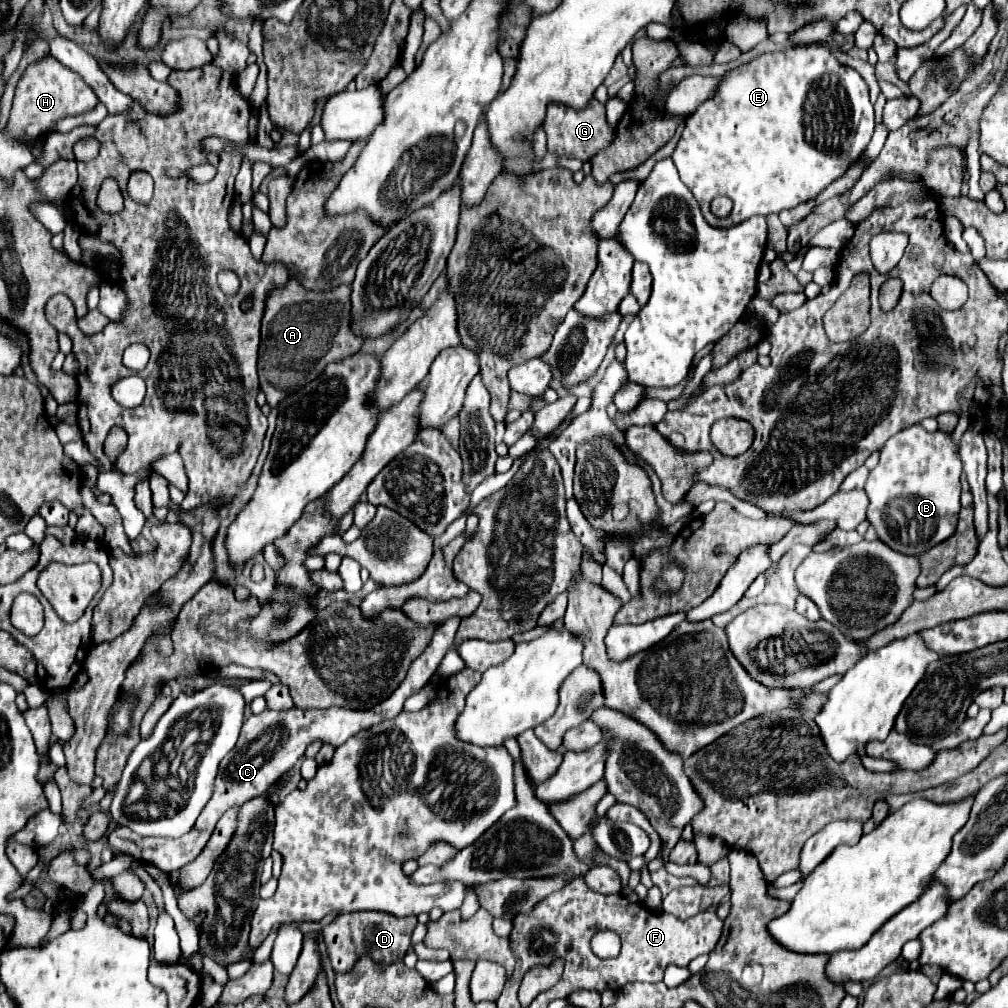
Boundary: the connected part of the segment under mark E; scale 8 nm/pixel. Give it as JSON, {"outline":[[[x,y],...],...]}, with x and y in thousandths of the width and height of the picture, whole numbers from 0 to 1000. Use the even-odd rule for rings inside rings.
{"outline":[[[790,46],[790,48],[782,48],[780,52],[762,52],[762,54],[756,54],[752,58],[748,58],[746,62],[740,62],[732,67],[726,67],[722,69],[708,95],[704,95],[702,99],[698,99],[683,117],[681,117],[681,125],[679,125],[679,131],[677,131],[677,137],[673,139],[671,143],[671,149],[667,151],[667,159],[675,171],[675,177],[677,181],[687,188],[687,192],[690,194],[692,202],[696,204],[696,212],[700,216],[700,220],[704,220],[706,224],[716,224],[716,226],[722,226],[722,224],[730,224],[732,220],[738,220],[740,216],[746,216],[746,214],[762,214],[762,212],[770,212],[774,208],[780,208],[780,206],[788,206],[796,200],[802,200],[806,196],[810,196],[823,181],[827,181],[829,177],[833,177],[845,161],[849,161],[853,157],[853,153],[859,149],[863,137],[865,137],[865,131],[867,131],[867,107],[865,107],[865,101],[863,101],[863,95],[861,95],[861,83],[855,79],[855,75],[843,67],[843,65],[837,65],[833,63],[819,48],[815,46]],[[800,101],[802,101],[802,141],[800,141],[800,133],[798,133],[798,107],[800,107]],[[710,194],[722,194],[726,200],[728,200],[728,206],[722,214],[718,216],[712,216],[706,212],[704,208],[704,202]]]}

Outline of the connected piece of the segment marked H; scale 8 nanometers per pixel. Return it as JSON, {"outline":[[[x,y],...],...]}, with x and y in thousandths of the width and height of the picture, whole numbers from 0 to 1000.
{"outline":[[[46,56],[46,58],[30,63],[26,67],[26,71],[22,73],[22,77],[16,85],[10,119],[4,129],[22,143],[38,143],[42,139],[42,135],[48,129],[52,129],[52,125],[58,119],[89,111],[91,107],[95,107],[95,103],[97,103],[97,95],[81,79],[79,73],[62,65],[54,56]]]}

